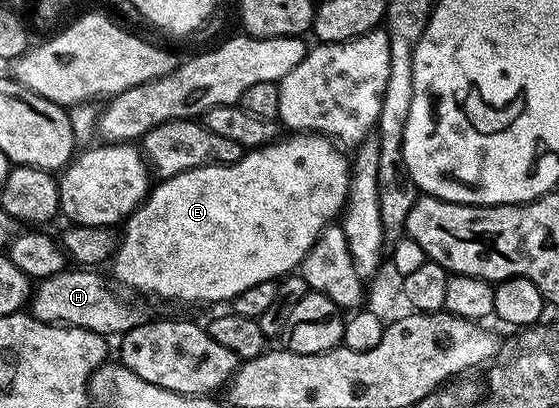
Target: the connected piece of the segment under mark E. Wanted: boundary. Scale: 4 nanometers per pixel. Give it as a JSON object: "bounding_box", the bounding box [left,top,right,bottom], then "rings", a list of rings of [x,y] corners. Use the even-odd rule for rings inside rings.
{"bounding_box":[112,132,352,303],"rings":[[[294,132],[286,137],[290,138],[282,136],[268,146],[259,146],[243,153],[242,159],[238,162],[223,166],[201,166],[200,168],[185,170],[171,178],[161,179],[147,194],[145,200],[130,213],[129,218],[121,227],[118,248],[112,259],[115,278],[113,281],[119,287],[127,286],[128,289],[135,290],[138,294],[147,294],[150,298],[167,298],[170,302],[229,303],[237,294],[244,292],[244,288],[252,288],[252,284],[272,282],[297,271],[302,265],[304,256],[312,248],[312,244],[322,235],[322,230],[331,225],[345,208],[346,197],[350,191],[352,162],[347,155],[345,158],[342,155],[345,153],[324,134]]]}

